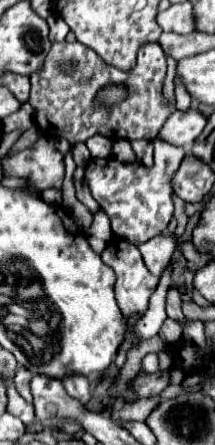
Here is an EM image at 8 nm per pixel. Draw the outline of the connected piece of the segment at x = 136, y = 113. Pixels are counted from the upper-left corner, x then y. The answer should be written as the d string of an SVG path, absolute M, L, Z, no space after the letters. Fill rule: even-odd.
M63 41L63 43L53 43L51 51L45 57L45 63L39 71L35 71L33 75L29 75L31 79L31 97L29 97L29 105L35 109L35 123L39 127L39 131L43 135L51 135L51 137L65 137L71 145L79 143L79 141L87 141L93 135L105 135L109 139L147 139L153 141L153 135L157 135L157 127L161 127L161 123L165 123L165 119L175 111L175 103L171 105L163 105L163 79L167 73L167 63L165 63L165 53L161 51L161 47L157 43L145 43L141 47L141 51L137 53L137 63L133 69L119 71L111 65L107 65L103 59L99 59L97 53L93 53L89 47L85 47L83 43L75 41ZM109 83L113 85L123 85L127 87L129 97L119 101L119 103L97 103L97 93L107 87Z

